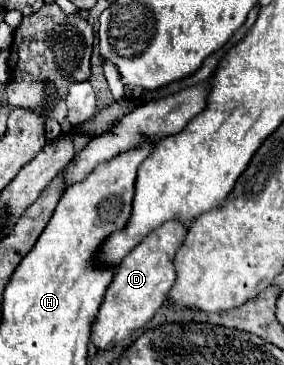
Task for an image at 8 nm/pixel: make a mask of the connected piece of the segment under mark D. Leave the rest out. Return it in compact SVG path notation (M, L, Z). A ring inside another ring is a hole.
M179 220L165 222L159 226L159 230L147 234L147 238L143 238L143 242L139 242L139 246L135 246L135 250L131 250L131 254L127 254L127 258L123 258L123 262L115 268L115 278L93 322L91 344L95 348L109 348L111 344L129 338L135 328L143 328L145 322L149 322L153 314L165 304L169 290L177 278L173 258L183 246L187 230L189 226Z

